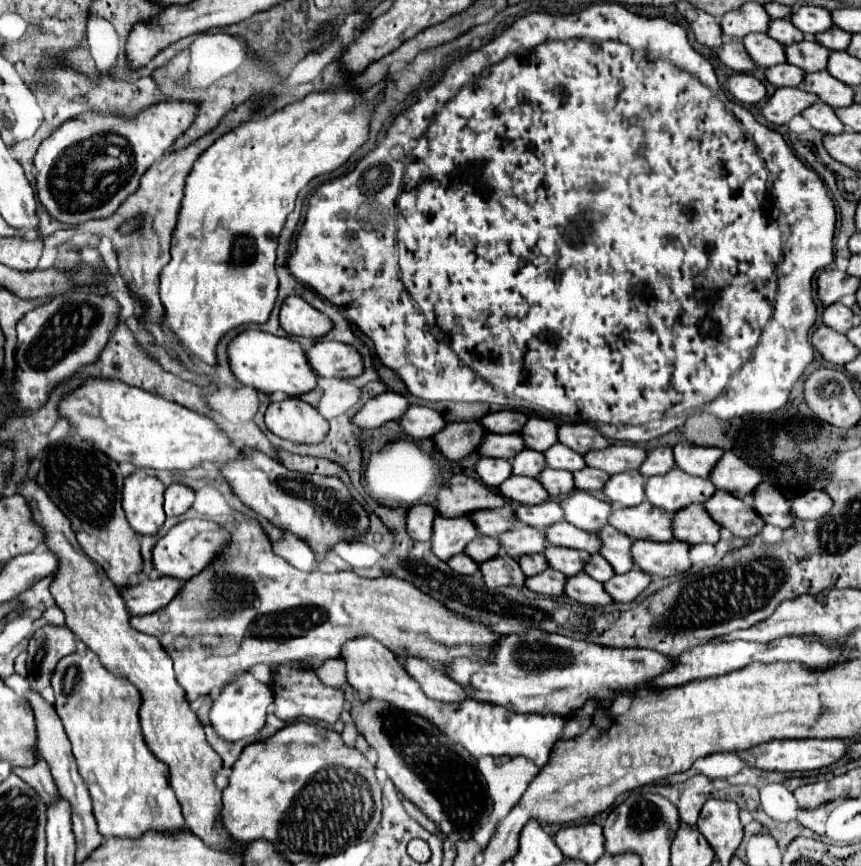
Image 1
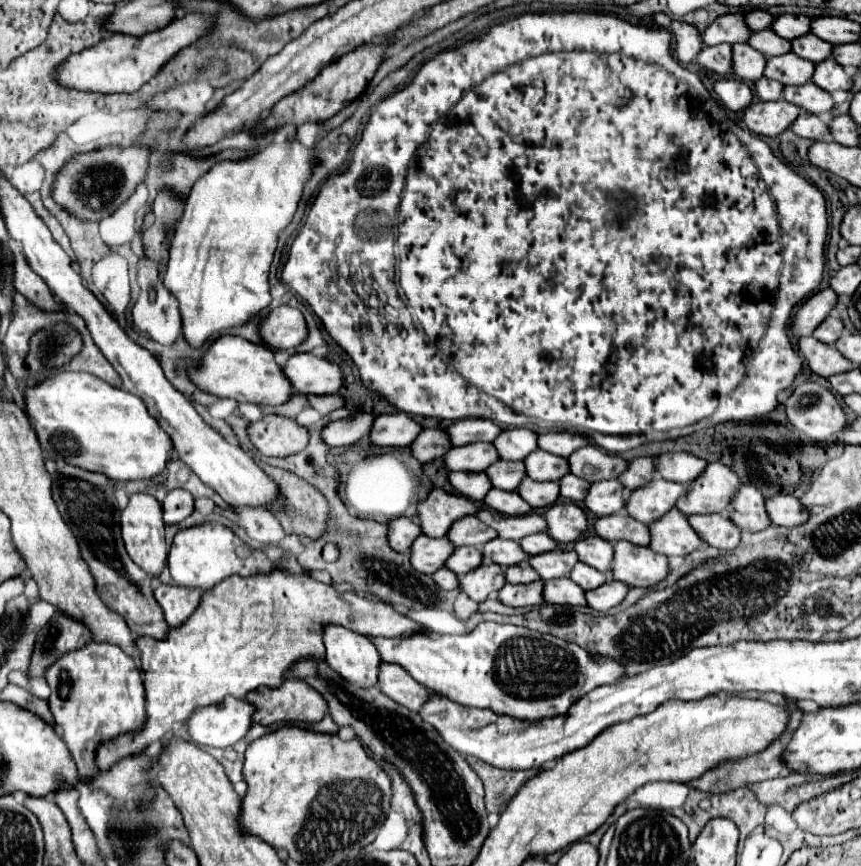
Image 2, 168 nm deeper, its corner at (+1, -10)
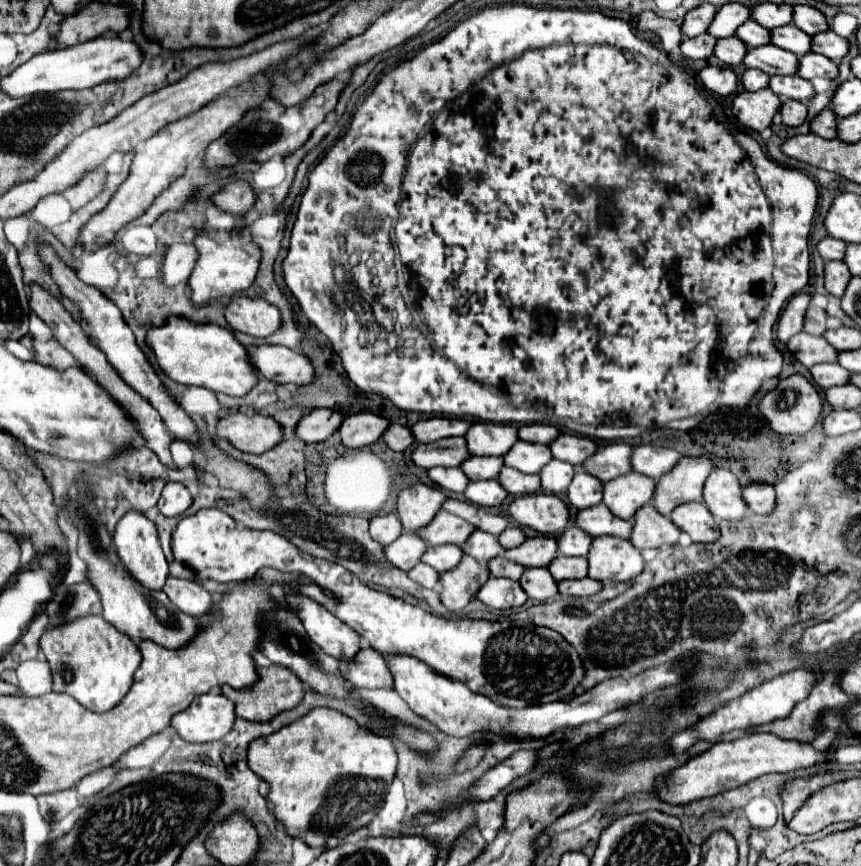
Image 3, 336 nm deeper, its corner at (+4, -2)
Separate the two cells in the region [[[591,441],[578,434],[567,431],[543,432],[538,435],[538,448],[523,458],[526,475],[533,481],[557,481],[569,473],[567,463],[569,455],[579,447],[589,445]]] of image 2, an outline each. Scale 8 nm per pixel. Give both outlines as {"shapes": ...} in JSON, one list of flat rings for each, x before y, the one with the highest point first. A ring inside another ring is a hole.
{"shapes":[[[567,431,543,432,538,435,537,440,538,448,565,458,568,458,579,447,585,447,590,443,591,441,587,437]],[[542,449,531,451,523,458,526,475,533,481,557,481,569,473,567,458,547,453]]]}

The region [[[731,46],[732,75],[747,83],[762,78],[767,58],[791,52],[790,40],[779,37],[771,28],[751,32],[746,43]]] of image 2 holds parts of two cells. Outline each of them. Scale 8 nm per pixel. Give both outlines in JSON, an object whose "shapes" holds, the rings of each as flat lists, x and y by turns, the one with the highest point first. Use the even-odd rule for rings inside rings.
{"shapes":[[[771,28,751,32,747,42,750,47,762,53,766,58,791,52,790,40,779,37]],[[748,42,736,43,732,46,732,65,734,77,744,80,744,82,758,81,763,76,766,68,767,58,750,47]]]}

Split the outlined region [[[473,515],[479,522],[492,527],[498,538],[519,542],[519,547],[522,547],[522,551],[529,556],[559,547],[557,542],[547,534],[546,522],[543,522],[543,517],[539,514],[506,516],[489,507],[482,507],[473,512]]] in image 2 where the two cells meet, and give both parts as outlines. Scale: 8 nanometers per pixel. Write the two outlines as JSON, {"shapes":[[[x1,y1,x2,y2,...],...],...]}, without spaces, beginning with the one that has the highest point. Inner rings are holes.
{"shapes":[[[482,507,482,509,473,512,473,515,478,518,479,522,492,527,498,538,505,540,520,542,528,535,547,532,546,522,543,522,543,517,536,513,506,516,489,509,489,507]],[[540,532,524,537,519,542,519,547,522,547,522,551,526,552,529,556,534,556,538,555,538,553,555,550,559,546,555,540,550,538,547,532]]]}

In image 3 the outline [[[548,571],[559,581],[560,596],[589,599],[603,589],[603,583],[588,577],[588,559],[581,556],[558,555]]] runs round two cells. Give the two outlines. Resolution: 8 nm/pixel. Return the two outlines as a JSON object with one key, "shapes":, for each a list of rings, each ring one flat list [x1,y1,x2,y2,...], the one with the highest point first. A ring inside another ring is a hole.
{"shapes":[[[558,555,548,567,551,575,559,582,565,579,584,579,588,577,588,559,581,556]],[[584,577,584,579,565,579,559,582,560,596,575,596,589,599,603,589,603,583]]]}

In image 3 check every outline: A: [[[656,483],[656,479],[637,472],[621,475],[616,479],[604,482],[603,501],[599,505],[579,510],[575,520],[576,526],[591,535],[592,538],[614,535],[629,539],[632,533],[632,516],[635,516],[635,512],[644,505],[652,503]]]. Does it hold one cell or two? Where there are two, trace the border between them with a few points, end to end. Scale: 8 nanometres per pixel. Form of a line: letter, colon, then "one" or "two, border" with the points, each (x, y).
A: two, border (602, 501), (612, 514), (631, 520)

